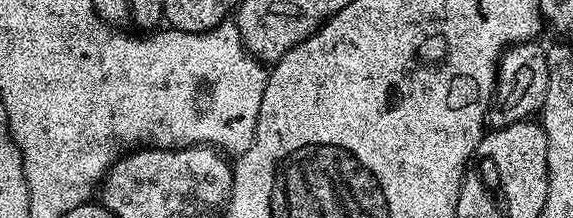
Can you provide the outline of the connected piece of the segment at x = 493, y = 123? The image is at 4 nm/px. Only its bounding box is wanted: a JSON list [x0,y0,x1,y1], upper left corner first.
[486,40,549,130]

